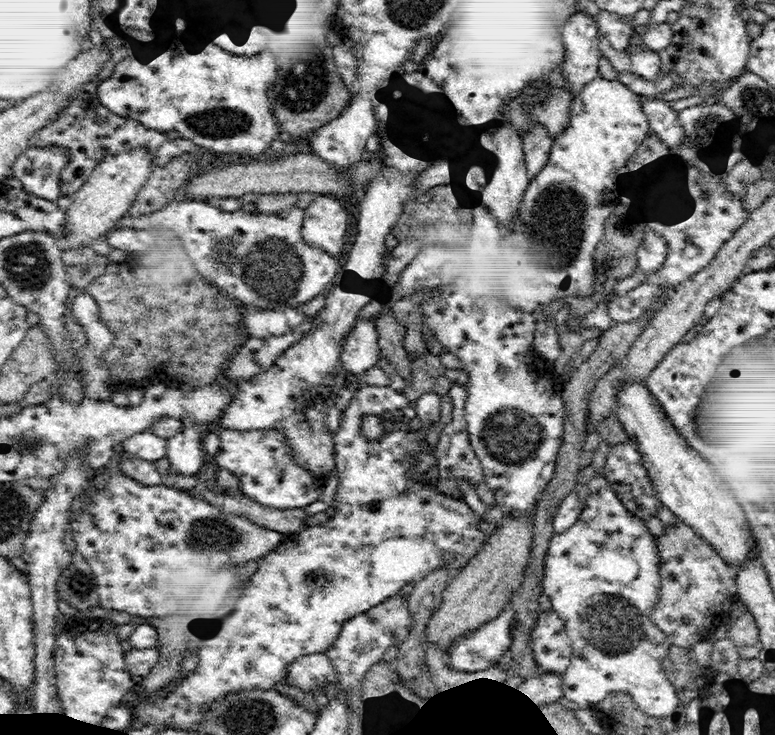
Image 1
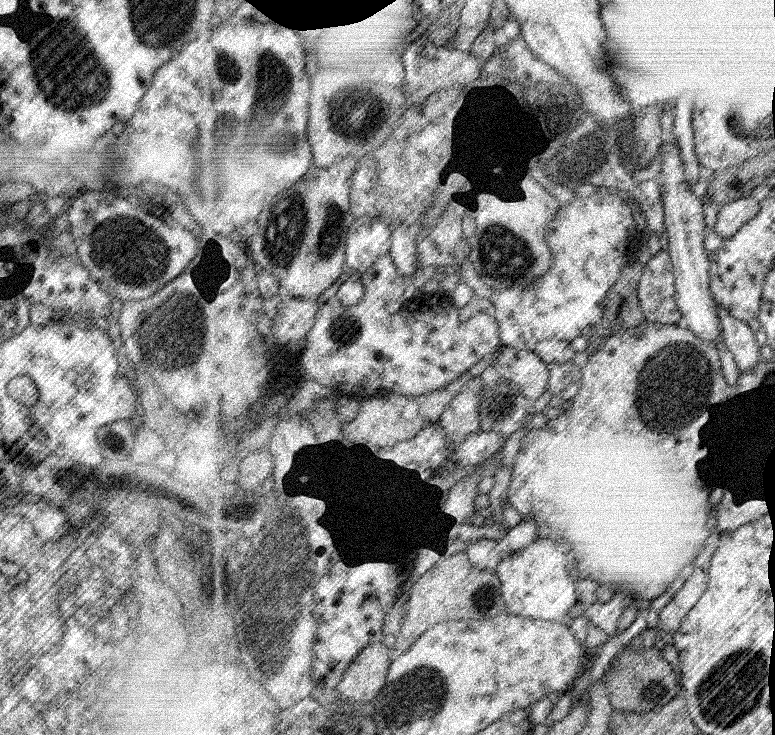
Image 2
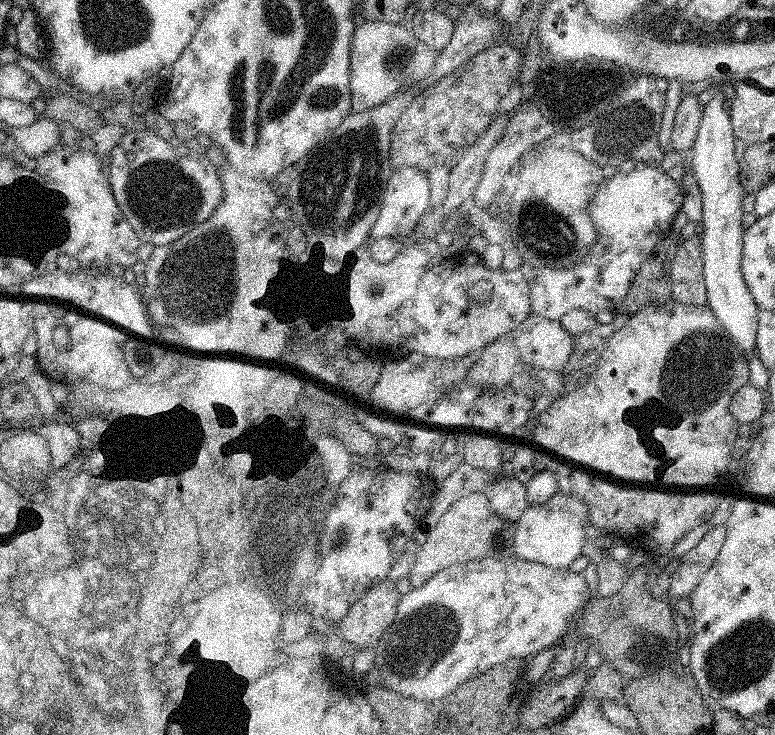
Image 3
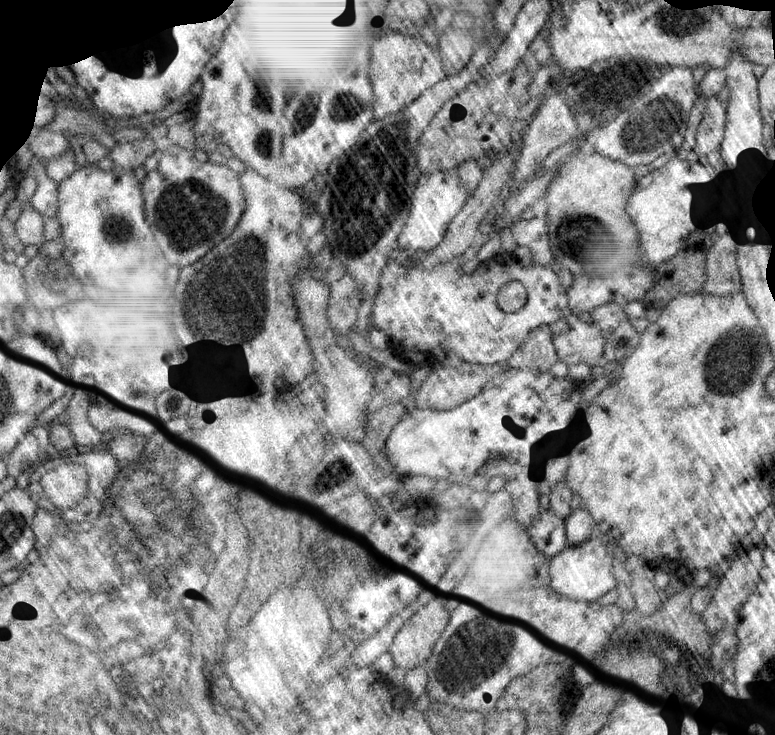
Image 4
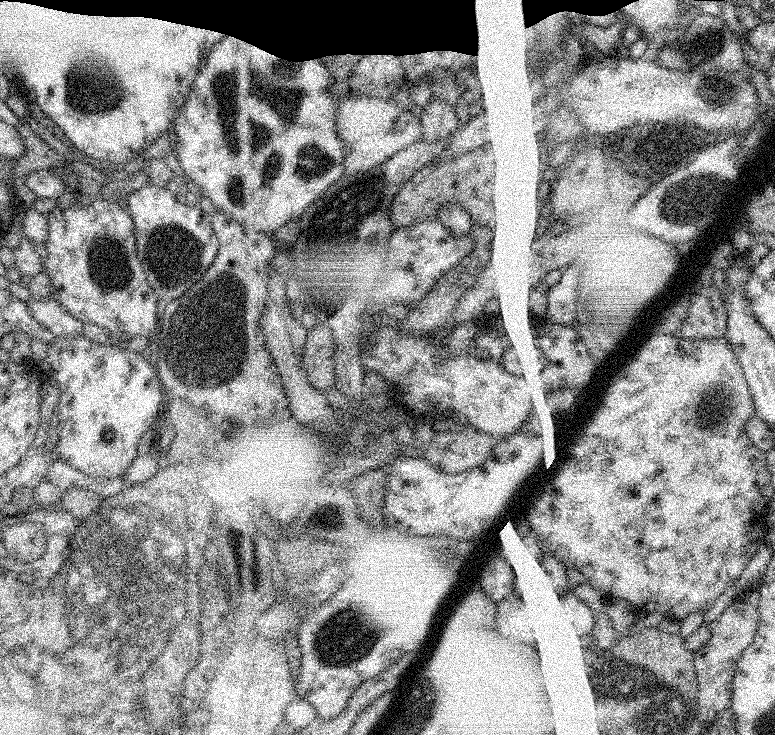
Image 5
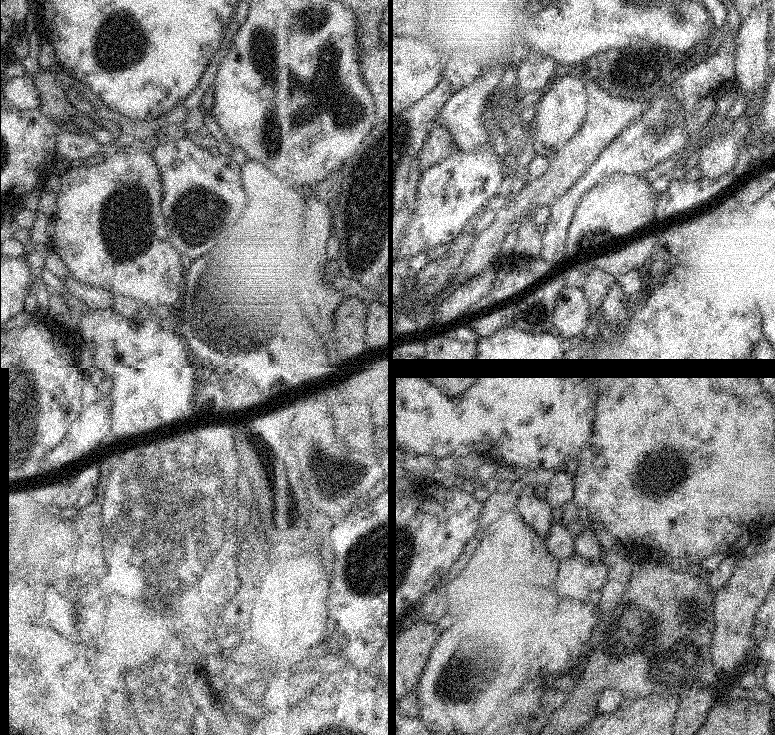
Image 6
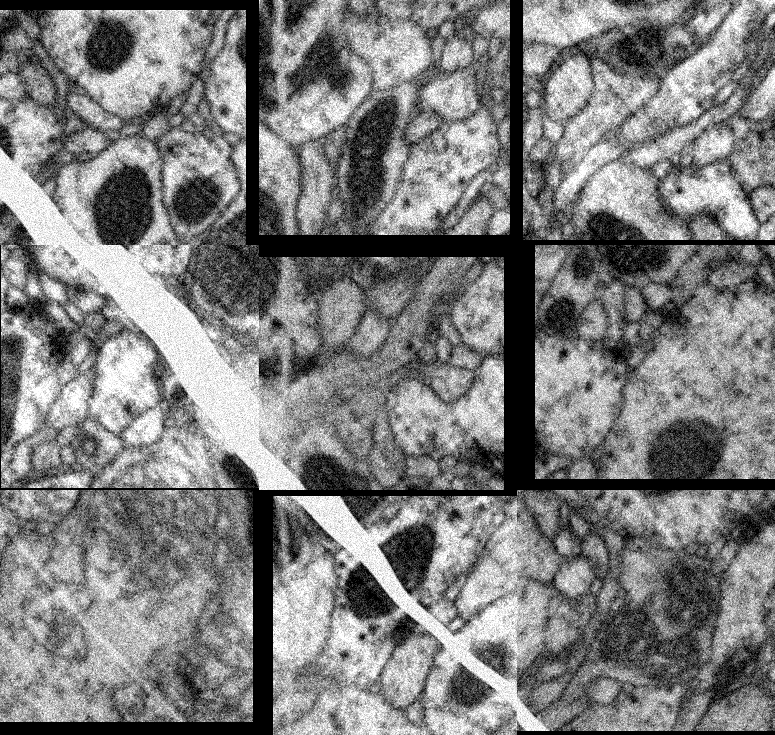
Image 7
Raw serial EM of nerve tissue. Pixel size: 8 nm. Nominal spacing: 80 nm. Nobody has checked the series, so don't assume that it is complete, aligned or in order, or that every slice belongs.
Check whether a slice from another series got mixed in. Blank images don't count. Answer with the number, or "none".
1

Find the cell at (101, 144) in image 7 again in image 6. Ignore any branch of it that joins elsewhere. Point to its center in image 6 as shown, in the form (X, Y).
(68, 146)

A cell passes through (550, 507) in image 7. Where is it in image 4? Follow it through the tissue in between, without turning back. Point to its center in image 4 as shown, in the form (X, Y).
(520, 481)

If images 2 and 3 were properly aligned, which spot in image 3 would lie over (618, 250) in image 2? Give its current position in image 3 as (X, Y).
(654, 225)

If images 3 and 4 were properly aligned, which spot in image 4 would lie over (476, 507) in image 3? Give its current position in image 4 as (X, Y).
(514, 536)

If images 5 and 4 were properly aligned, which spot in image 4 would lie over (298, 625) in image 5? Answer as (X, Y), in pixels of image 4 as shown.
(339, 546)

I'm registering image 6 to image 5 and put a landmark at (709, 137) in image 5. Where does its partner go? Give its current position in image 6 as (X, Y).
(675, 65)

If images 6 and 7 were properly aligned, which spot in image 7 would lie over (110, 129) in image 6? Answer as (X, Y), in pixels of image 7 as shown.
(106, 124)

